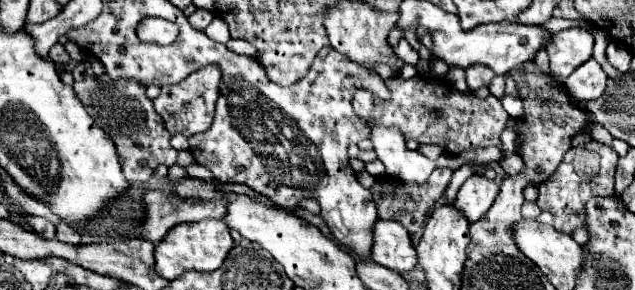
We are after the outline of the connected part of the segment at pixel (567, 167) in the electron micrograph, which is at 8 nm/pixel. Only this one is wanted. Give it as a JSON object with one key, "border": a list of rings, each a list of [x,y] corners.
{"border":[[[590,141],[580,147],[572,147],[560,167],[550,175],[550,179],[542,185],[538,185],[540,197],[538,197],[538,207],[542,211],[550,211],[554,215],[554,227],[560,233],[570,233],[574,227],[584,227],[586,225],[586,215],[584,215],[584,205],[590,197],[612,197],[614,195],[614,171],[618,163],[618,153],[602,145],[598,141]]]}

